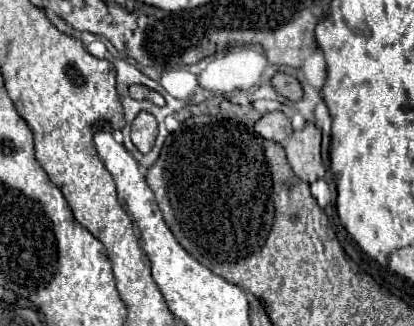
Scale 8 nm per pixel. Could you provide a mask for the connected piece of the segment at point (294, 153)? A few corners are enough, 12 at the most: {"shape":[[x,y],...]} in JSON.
{"shape":[[313,122],[283,148],[293,172],[311,184],[323,178],[321,130]]}

